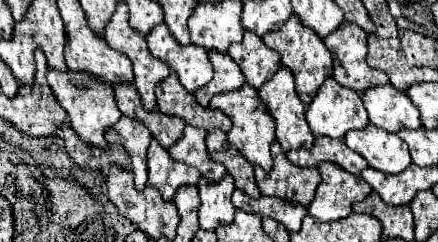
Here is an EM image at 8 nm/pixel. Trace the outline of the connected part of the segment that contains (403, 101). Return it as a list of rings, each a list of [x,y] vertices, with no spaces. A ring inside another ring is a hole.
[[[392,85],[366,89],[362,101],[366,103],[370,123],[384,131],[398,133],[400,129],[418,129],[422,125],[414,103],[406,93],[392,89]]]

